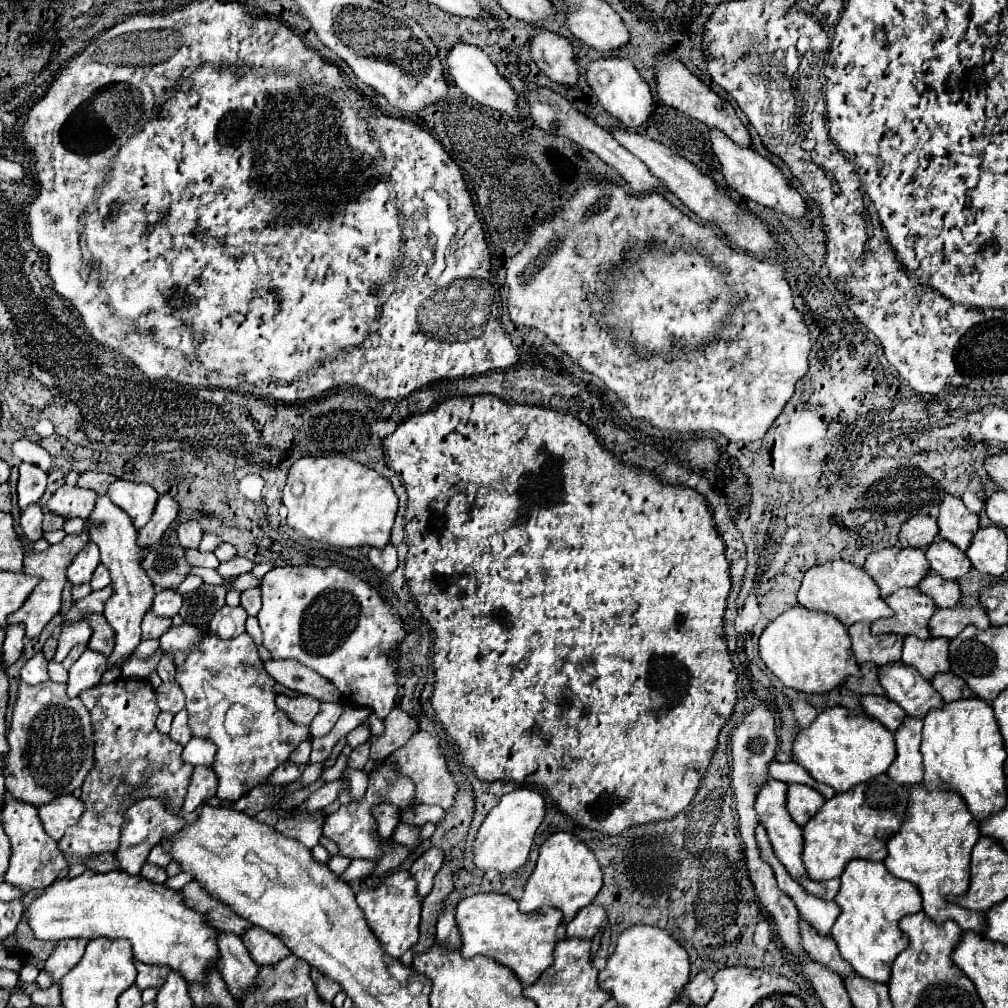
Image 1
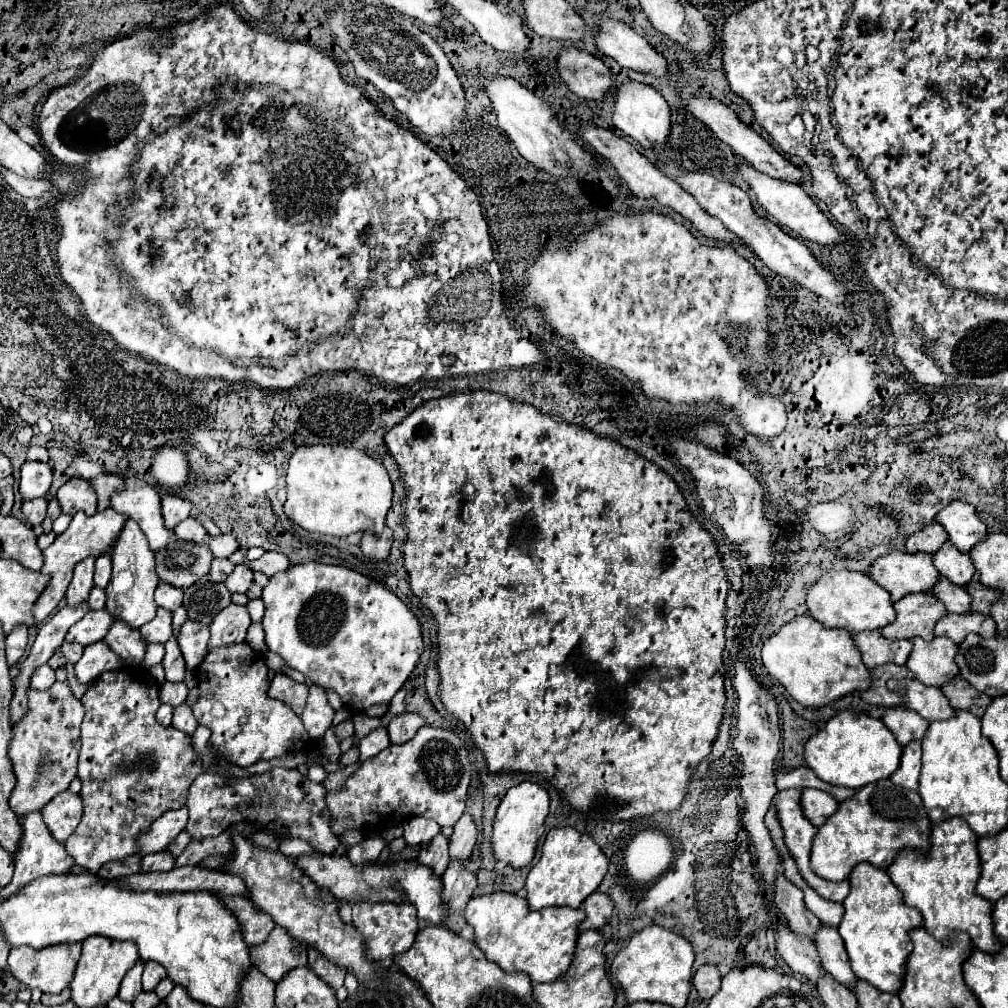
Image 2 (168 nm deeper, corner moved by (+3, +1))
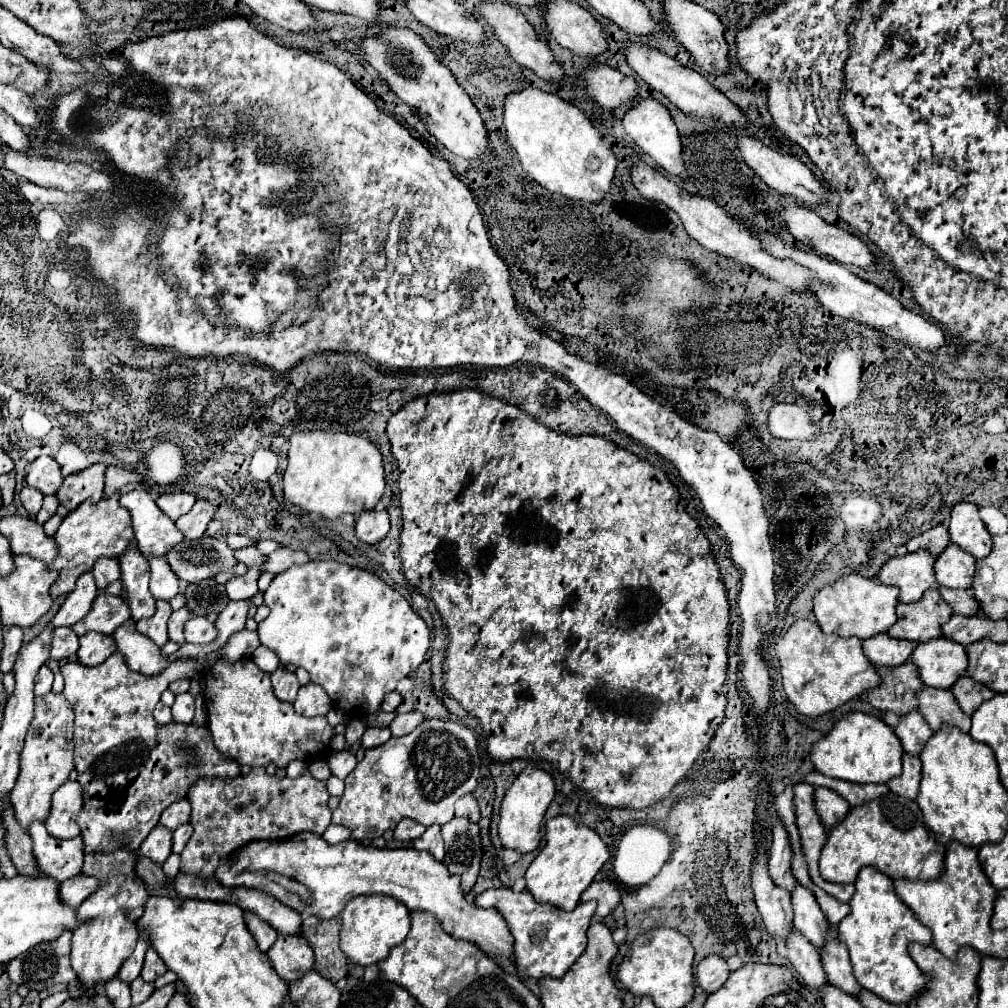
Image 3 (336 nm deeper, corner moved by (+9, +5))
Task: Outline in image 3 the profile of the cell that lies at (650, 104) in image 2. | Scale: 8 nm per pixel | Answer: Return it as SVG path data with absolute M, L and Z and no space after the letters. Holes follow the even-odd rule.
M648 98L648 100L636 100L634 106L626 112L624 120L622 120L626 132L632 136L632 140L660 166L664 168L668 174L678 176L678 178L688 178L688 170L686 170L686 162L682 160L682 144L680 144L680 136L678 136L678 128L670 116L670 112L666 110L666 106L662 106L660 102Z

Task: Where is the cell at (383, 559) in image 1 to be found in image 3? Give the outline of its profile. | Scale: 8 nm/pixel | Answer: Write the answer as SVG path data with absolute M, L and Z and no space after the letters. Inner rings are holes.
M366 510L356 520L356 536L366 544L376 544L390 530L390 518L386 510Z

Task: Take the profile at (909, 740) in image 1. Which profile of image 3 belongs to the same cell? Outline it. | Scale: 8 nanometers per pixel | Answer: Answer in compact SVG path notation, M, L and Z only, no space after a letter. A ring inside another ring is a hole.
M904 754L904 770L902 770L900 778L892 778L892 782L888 782L888 786L898 796L916 800L918 792L920 792L920 780L922 780L922 762L920 762L920 758Z

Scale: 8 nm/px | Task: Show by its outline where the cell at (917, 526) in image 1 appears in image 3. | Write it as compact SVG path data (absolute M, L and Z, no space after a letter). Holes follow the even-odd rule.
M938 524L936 528L920 534L920 536L914 536L906 542L906 550L908 552L916 552L916 550L928 550L930 554L938 556L946 546L950 544L950 534L948 534L948 528L944 524Z

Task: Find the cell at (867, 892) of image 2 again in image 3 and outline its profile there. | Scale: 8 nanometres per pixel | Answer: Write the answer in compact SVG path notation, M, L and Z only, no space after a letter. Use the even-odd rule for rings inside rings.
M866 866L860 870L856 880L856 894L850 900L852 912L838 924L840 940L848 946L850 964L856 980L866 990L884 998L892 1004L908 1004L916 998L928 978L914 964L908 954L908 944L918 942L924 946L932 944L932 932L914 918L914 912L898 898L894 882L880 870Z

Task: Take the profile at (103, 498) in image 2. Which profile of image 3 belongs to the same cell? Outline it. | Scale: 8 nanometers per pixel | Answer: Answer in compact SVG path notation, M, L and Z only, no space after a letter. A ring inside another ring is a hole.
M108 466L104 496L112 496L116 492L120 492L120 494L132 492L140 482L142 482L142 476L138 472L126 470L122 466Z

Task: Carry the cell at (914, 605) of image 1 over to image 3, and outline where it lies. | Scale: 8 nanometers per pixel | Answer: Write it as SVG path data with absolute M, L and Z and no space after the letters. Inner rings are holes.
M938 586L926 590L924 598L914 604L898 604L898 622L888 630L892 638L912 642L928 642L942 636L942 624L952 616L952 608L944 602Z

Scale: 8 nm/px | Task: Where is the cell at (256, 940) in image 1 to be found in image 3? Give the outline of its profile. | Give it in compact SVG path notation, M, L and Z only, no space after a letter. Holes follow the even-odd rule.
M278 934L276 944L268 952L268 958L280 978L288 982L302 978L314 968L314 952L302 936L288 938Z

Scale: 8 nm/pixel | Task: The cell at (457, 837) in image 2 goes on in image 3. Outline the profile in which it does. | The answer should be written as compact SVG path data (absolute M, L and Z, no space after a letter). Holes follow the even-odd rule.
M466 794L466 796L458 798L456 816L468 816L468 818L472 818L472 822L480 820L480 806L478 806L474 794Z

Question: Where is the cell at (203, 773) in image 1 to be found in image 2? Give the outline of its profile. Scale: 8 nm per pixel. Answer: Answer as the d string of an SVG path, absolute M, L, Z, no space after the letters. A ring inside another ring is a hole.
M274 768L264 774L254 774L250 778L238 780L234 786L224 782L216 772L200 774L188 792L186 808L190 812L186 832L190 838L208 838L222 834L230 824L250 820L264 830L270 830L282 838L302 838L308 840L320 854L334 854L340 846L340 840L330 828L330 812L324 802L326 788L308 780L298 770Z

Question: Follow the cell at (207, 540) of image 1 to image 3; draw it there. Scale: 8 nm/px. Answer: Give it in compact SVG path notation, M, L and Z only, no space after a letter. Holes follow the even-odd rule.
M250 546L250 548L236 550L236 558L240 558L240 562L242 562L242 564L246 564L248 568L256 568L258 572L264 572L262 564L266 562L266 554L262 554L258 548Z

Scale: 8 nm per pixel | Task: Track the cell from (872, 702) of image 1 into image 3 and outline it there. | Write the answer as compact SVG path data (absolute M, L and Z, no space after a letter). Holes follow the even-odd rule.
M914 710L914 714L902 716L902 722L894 728L894 732L902 740L904 750L912 756L920 756L924 744L934 734L932 728L928 726L928 722L924 720L924 716L918 710Z

